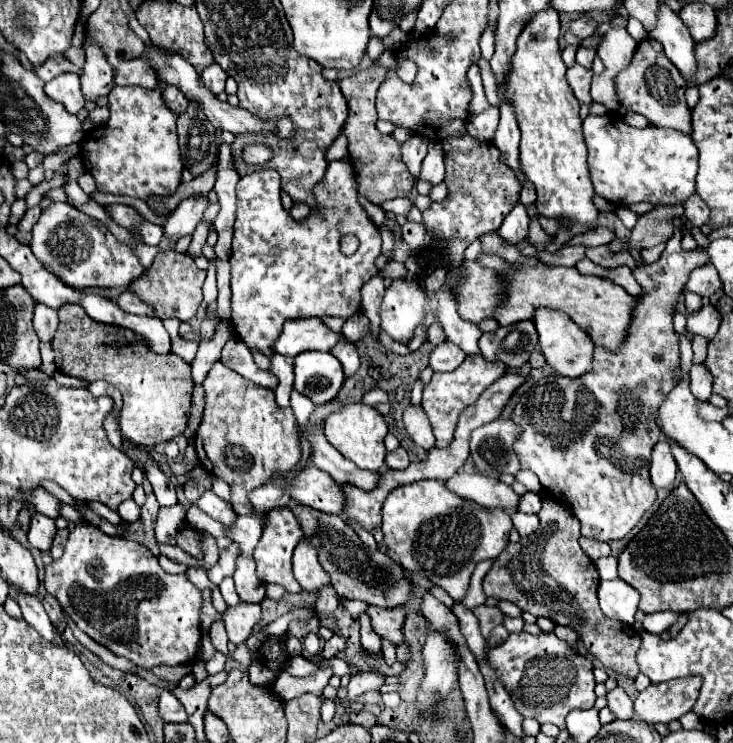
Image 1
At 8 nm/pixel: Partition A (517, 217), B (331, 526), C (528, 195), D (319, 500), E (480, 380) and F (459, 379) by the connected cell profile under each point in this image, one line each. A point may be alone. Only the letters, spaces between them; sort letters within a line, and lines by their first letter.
A
B
C
D
E F

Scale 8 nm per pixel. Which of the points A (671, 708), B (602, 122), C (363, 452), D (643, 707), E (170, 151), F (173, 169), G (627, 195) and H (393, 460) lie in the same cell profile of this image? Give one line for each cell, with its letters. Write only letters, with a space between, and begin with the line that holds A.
A D
B G
C
E F
H

